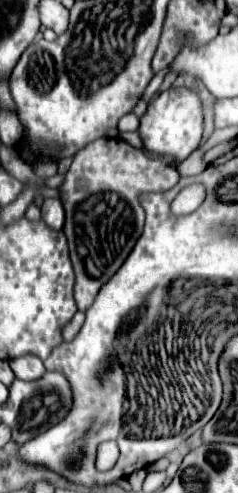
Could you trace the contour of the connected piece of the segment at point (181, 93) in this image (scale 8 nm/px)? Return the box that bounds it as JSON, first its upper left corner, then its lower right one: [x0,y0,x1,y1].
[140,88,204,162]

